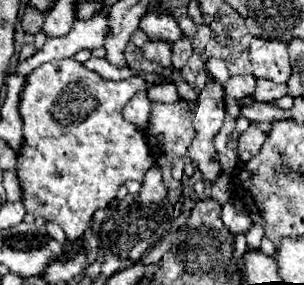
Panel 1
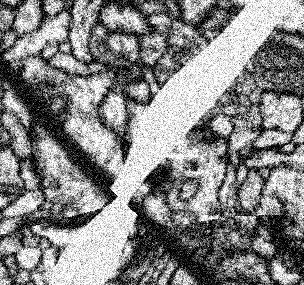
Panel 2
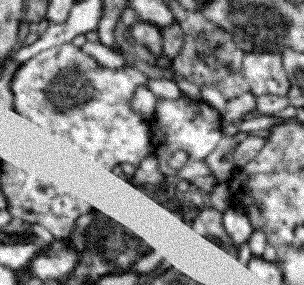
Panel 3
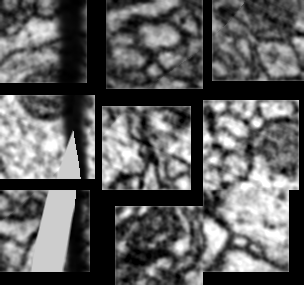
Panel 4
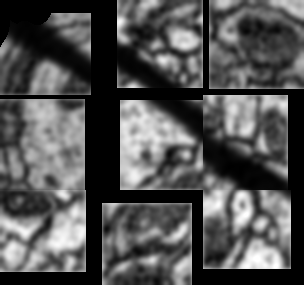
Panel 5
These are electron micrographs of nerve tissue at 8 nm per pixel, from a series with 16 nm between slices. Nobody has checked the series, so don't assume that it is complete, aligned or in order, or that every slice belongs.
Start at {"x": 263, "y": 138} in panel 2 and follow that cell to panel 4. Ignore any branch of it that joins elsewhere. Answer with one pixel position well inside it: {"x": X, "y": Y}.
{"x": 273, "y": 109}

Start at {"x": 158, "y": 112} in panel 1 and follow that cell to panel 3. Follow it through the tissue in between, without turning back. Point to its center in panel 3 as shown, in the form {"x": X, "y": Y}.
{"x": 180, "y": 124}

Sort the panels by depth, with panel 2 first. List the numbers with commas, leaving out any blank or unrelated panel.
2, 1, 3, 5, 4

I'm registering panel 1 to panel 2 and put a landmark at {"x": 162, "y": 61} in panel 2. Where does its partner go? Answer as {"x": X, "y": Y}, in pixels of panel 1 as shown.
{"x": 191, "y": 62}

